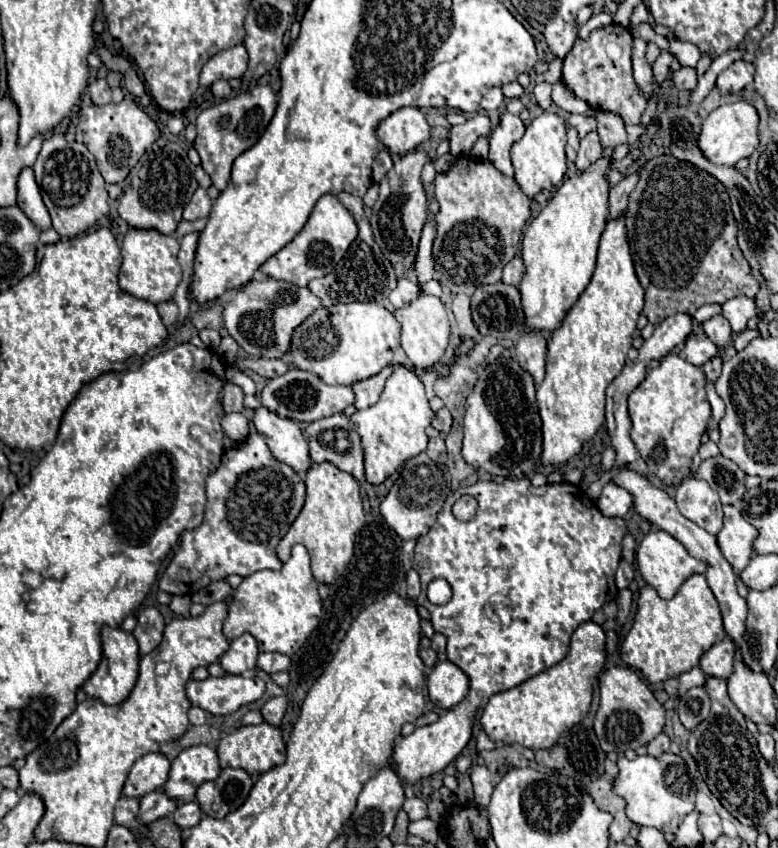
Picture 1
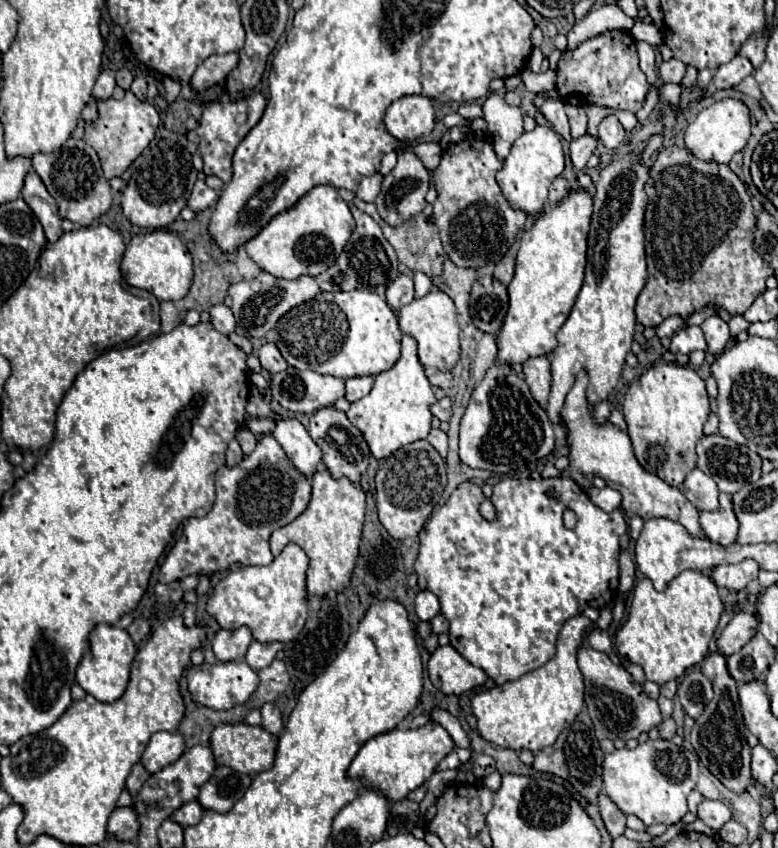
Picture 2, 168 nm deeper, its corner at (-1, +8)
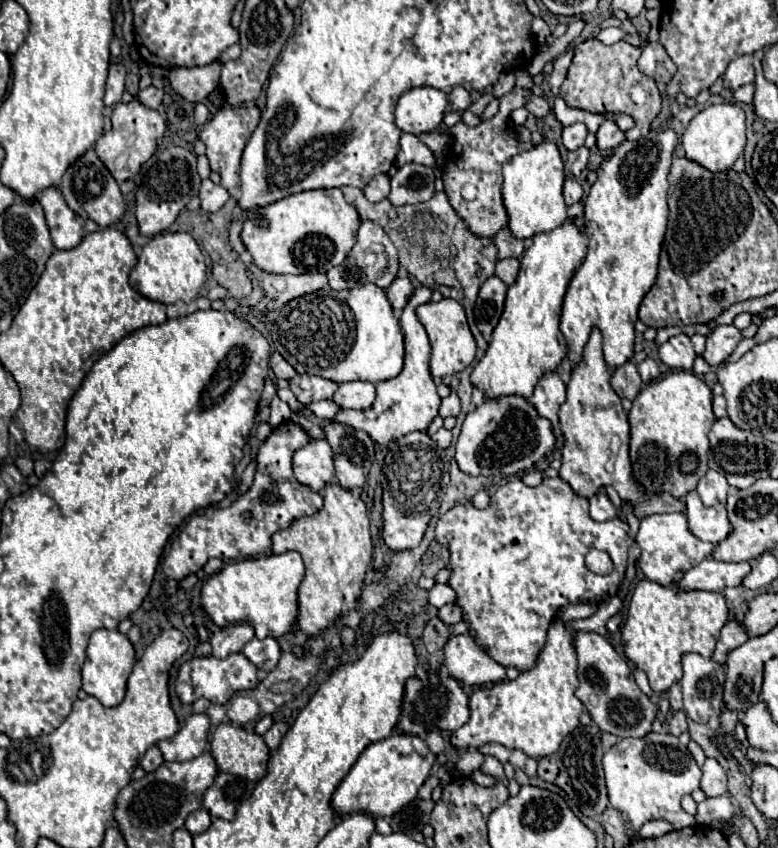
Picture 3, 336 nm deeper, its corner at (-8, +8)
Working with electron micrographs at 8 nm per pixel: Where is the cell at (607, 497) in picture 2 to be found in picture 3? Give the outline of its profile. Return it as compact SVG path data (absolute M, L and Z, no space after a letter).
M603 490L589 498L589 516L597 522L605 522L605 520L611 520L617 516L615 506L611 504L611 500L607 498L607 494Z

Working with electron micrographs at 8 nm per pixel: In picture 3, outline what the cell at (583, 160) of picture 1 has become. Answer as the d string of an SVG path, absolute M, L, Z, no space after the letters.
M581 146L579 150L575 150L575 152L569 152L569 154L567 154L569 170L571 170L575 176L579 176L579 174L581 174L581 170L587 166L587 160L589 160L589 150L587 150L585 146Z

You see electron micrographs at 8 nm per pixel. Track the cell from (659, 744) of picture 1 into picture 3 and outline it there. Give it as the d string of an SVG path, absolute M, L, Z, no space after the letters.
M679 710L679 712L675 712L673 714L673 718L671 718L671 722L669 722L669 728L667 728L673 736L679 736L681 732L685 732L687 730L687 714L683 712L683 710Z

